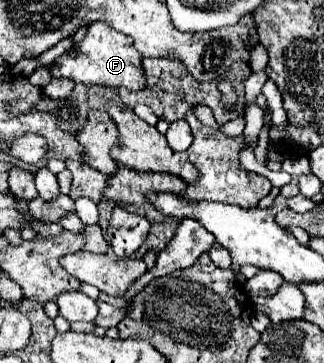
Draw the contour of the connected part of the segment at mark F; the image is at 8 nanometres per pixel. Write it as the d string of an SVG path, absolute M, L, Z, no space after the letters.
M91 22L87 32L81 40L75 40L71 48L55 58L55 62L47 64L47 70L55 78L69 78L81 84L99 84L107 88L127 88L127 90L141 90L143 70L141 70L141 54L133 46L133 38L119 34L107 22Z

